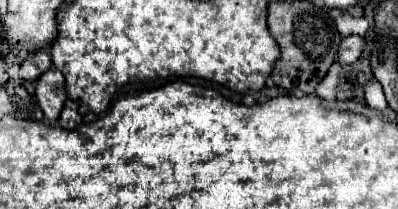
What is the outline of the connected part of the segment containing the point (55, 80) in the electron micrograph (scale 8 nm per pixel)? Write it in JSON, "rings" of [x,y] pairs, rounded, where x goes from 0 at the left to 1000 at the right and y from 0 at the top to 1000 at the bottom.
{"rings":[[[121,330],[95,368],[90,388],[90,474],[101,522],[111,531],[111,560],[121,589],[141,598],[141,560],[151,550],[151,522],[166,493],[166,426],[161,426],[161,368],[146,330]]]}

